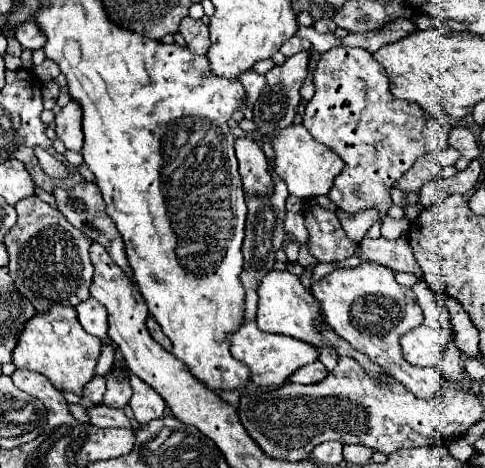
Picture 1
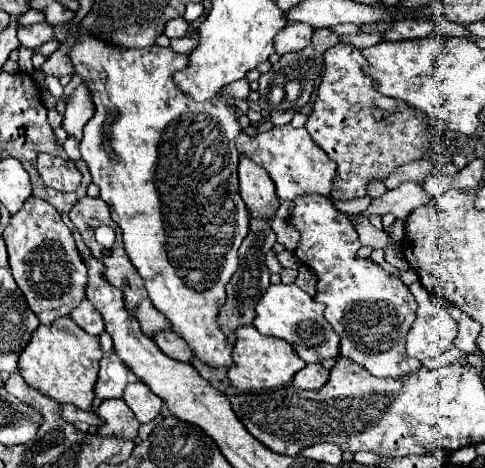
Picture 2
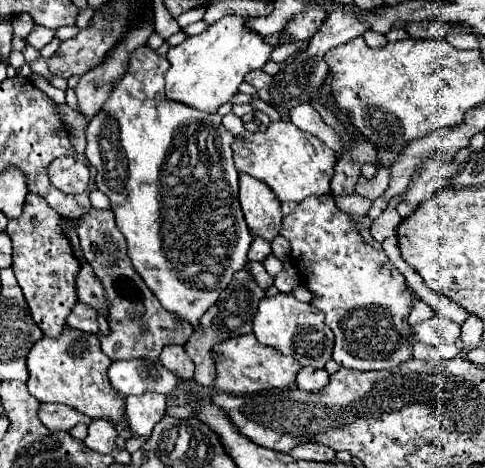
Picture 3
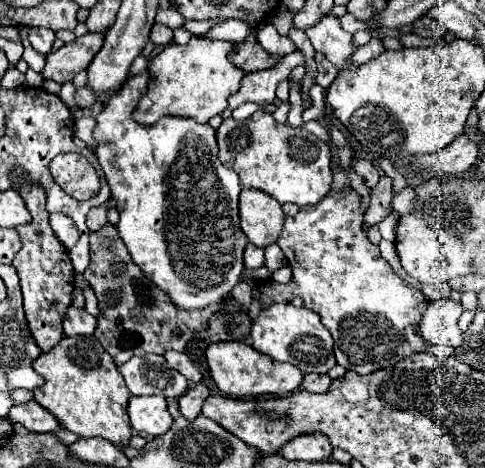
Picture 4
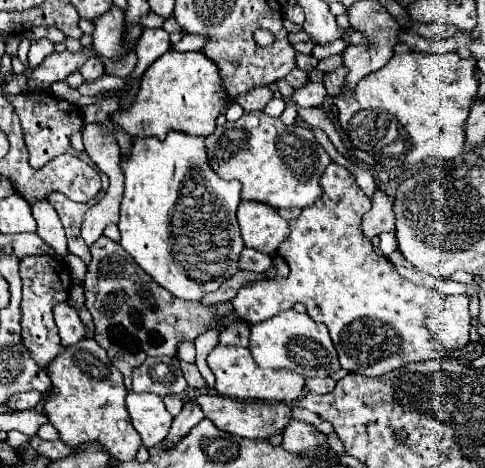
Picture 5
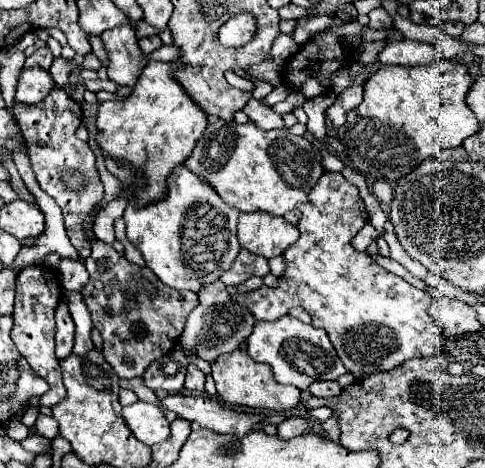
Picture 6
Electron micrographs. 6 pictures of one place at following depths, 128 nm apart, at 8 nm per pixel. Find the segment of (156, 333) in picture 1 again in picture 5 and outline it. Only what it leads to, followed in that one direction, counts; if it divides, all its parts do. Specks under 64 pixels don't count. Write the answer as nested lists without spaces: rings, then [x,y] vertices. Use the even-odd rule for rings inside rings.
[[[182,362],[182,374],[184,374],[184,378],[186,378],[186,382],[188,382],[190,388],[204,388],[204,386],[206,386],[206,382],[204,382],[204,378],[200,376],[196,364]]]

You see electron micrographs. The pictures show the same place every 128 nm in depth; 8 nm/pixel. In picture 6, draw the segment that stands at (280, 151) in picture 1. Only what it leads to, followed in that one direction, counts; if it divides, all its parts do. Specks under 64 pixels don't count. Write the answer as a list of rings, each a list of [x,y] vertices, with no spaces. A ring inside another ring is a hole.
[[[224,120],[206,126],[186,166],[190,172],[196,172],[200,180],[208,182],[228,206],[240,212],[268,212],[274,216],[282,216],[294,210],[298,202],[306,202],[308,192],[324,172],[310,152],[310,142],[290,134],[288,128],[266,132],[254,122],[236,124]]]

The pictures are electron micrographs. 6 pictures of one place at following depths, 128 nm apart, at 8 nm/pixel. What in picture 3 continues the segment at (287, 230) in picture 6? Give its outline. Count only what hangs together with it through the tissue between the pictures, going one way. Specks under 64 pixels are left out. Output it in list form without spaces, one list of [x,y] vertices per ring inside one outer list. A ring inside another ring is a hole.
[[[240,174],[240,206],[248,230],[254,236],[260,236],[270,242],[280,234],[282,226],[280,202],[264,182],[254,180],[248,174]]]

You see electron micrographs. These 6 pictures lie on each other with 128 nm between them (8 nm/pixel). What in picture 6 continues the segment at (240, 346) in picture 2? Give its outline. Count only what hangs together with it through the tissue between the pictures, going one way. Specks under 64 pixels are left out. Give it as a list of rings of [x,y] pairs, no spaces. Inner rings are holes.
[[[236,350],[232,354],[220,356],[220,360],[216,360],[212,364],[212,378],[216,382],[218,396],[226,404],[248,406],[254,410],[288,412],[288,410],[294,410],[300,402],[300,390],[298,388],[278,384],[276,378],[272,376],[272,368],[268,368],[268,364],[254,362],[244,350]]]

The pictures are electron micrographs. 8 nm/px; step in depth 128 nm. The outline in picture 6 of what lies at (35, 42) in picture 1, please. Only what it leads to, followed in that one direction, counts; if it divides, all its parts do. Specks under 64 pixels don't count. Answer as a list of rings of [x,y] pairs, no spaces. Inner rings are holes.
[[[42,46],[42,48],[38,48],[32,56],[28,56],[28,58],[26,58],[26,68],[38,66],[38,68],[48,70],[48,68],[50,68],[50,64],[52,64],[52,60],[54,60],[54,56],[52,56],[50,48],[48,48],[48,46]]]

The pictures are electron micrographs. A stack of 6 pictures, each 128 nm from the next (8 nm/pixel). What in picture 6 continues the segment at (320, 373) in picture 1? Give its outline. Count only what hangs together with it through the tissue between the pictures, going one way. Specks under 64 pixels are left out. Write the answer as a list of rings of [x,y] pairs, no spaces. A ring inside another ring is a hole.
[[[314,382],[314,384],[310,384],[308,390],[318,398],[334,398],[334,396],[340,396],[340,392],[342,392],[338,382]]]

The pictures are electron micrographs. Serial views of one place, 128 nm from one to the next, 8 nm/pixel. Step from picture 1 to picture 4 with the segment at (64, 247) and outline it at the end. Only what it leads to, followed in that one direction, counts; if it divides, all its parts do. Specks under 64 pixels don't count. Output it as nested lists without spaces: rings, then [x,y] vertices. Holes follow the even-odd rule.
[[[12,168],[12,190],[16,190],[24,198],[24,202],[32,214],[32,222],[16,228],[22,236],[22,250],[16,254],[12,266],[16,268],[16,272],[20,276],[20,286],[22,286],[22,296],[24,296],[24,314],[26,314],[26,322],[32,332],[32,338],[36,340],[36,344],[42,352],[48,352],[64,336],[62,334],[62,316],[72,302],[74,268],[72,268],[66,248],[62,246],[62,242],[50,228],[50,222],[48,222],[50,214],[44,208],[44,204],[46,204],[44,188],[40,188],[40,184],[20,184],[16,180],[16,176],[20,176],[20,174],[16,174],[16,168]]]

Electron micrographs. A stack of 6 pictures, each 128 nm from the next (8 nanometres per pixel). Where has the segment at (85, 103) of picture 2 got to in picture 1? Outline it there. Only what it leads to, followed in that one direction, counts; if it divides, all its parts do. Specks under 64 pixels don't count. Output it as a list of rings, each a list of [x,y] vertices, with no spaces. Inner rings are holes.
[[[70,100],[56,116],[56,134],[68,150],[82,152],[82,108],[76,100]]]

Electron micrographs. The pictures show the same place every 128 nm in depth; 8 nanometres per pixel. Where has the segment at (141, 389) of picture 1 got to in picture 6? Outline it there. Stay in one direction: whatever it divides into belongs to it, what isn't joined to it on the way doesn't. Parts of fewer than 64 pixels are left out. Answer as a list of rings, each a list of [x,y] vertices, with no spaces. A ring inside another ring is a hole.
[[[136,402],[132,406],[122,408],[122,418],[130,432],[144,444],[160,444],[170,434],[170,422],[166,420],[164,412],[148,402]]]

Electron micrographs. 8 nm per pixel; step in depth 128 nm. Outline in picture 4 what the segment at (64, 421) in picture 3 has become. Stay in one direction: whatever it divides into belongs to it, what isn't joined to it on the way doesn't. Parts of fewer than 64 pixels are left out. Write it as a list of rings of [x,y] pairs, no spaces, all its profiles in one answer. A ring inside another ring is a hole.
[[[30,400],[28,404],[12,406],[4,418],[10,424],[20,424],[22,428],[26,428],[30,432],[52,432],[52,430],[60,428],[58,420],[50,412],[46,412],[46,408],[36,404],[34,400]]]

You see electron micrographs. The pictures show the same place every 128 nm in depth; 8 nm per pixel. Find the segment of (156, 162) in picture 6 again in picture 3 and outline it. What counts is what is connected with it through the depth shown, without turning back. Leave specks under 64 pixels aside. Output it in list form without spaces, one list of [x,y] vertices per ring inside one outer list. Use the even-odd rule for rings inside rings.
[[[224,16],[216,24],[208,26],[202,34],[186,38],[182,44],[168,50],[166,60],[170,68],[166,72],[166,96],[168,100],[192,106],[214,114],[222,104],[238,92],[244,76],[252,70],[260,70],[272,54],[272,46],[262,36],[250,32],[244,26],[246,18]]]

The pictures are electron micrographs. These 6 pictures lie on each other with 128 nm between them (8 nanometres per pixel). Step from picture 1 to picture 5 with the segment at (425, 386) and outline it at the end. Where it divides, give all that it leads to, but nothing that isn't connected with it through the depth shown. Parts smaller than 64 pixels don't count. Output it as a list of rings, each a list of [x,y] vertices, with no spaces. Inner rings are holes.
[[[341,39],[325,45],[315,44],[312,51],[312,56],[318,59],[318,61],[321,61],[332,55],[341,53],[345,48],[346,43]],[[330,162],[330,166],[320,178],[320,186],[324,190],[322,198],[316,200],[316,204],[304,208],[300,218],[290,222],[292,234],[278,248],[278,254],[290,266],[290,274],[286,278],[258,280],[254,284],[242,286],[232,300],[234,312],[248,324],[258,324],[280,314],[282,310],[290,310],[296,302],[302,302],[314,322],[322,322],[328,326],[342,368],[364,376],[382,376],[408,362],[434,360],[444,356],[440,342],[436,344],[436,338],[424,324],[426,318],[432,314],[432,308],[442,300],[442,296],[436,290],[428,290],[402,278],[388,258],[374,254],[372,242],[366,240],[360,230],[362,216],[370,210],[372,204],[346,168]]]

